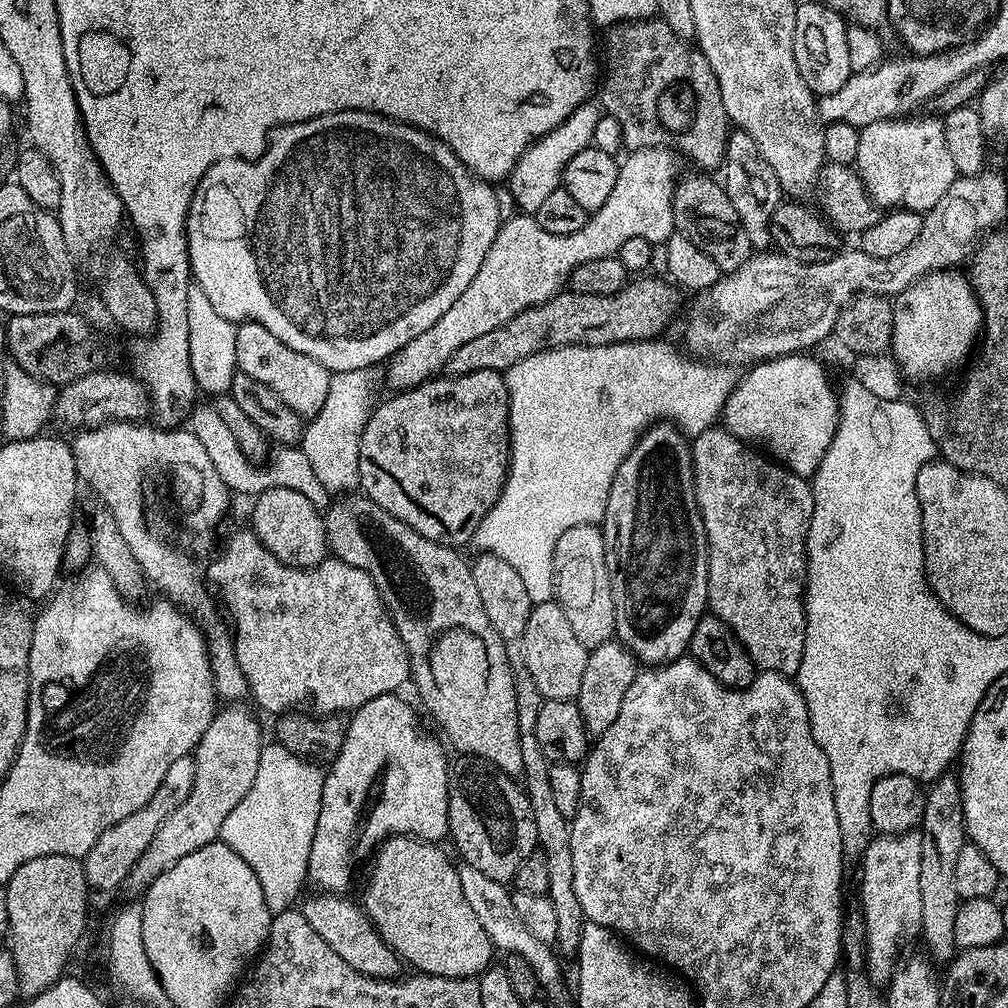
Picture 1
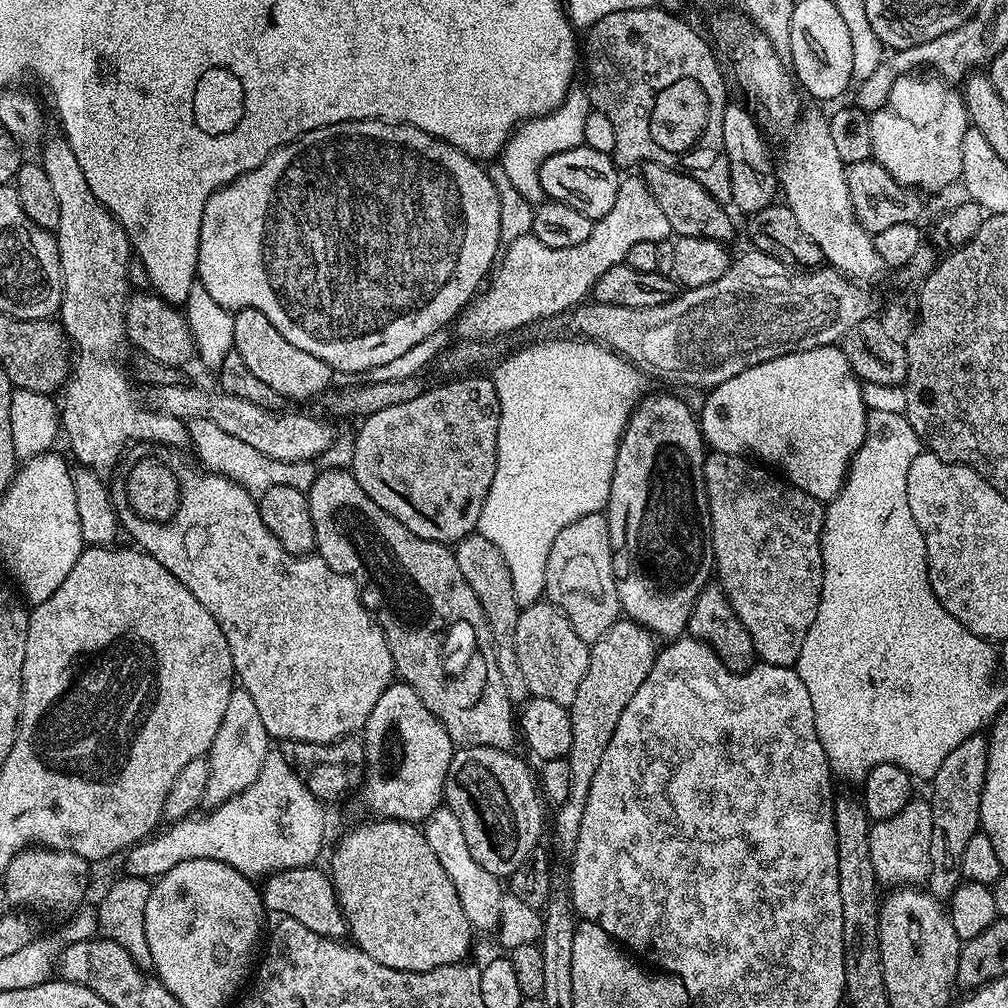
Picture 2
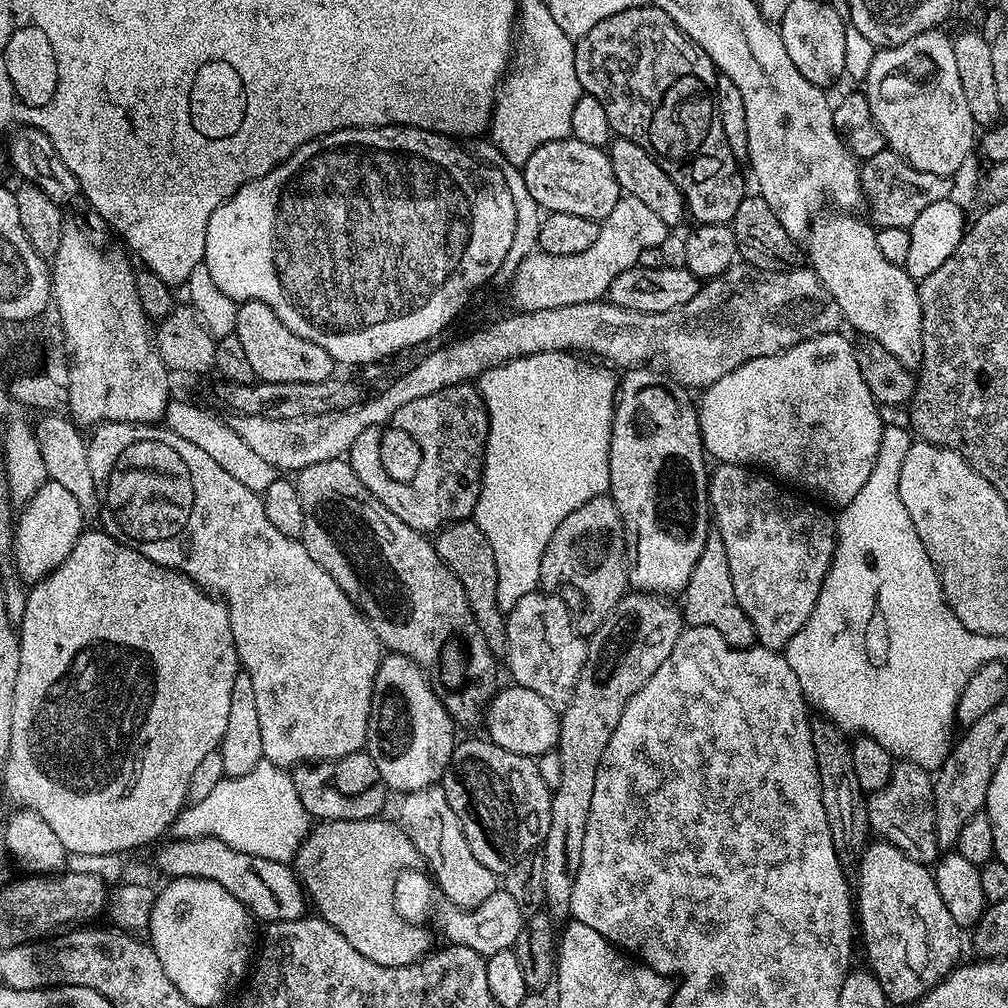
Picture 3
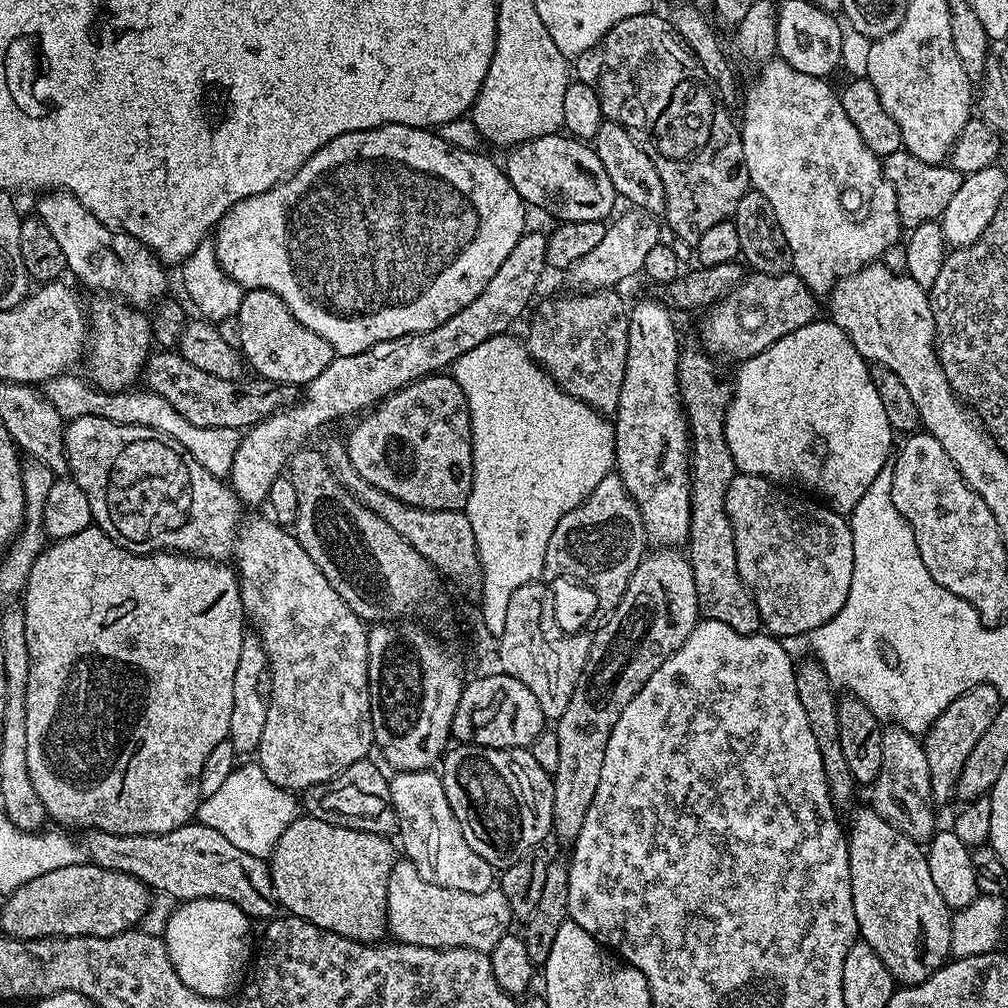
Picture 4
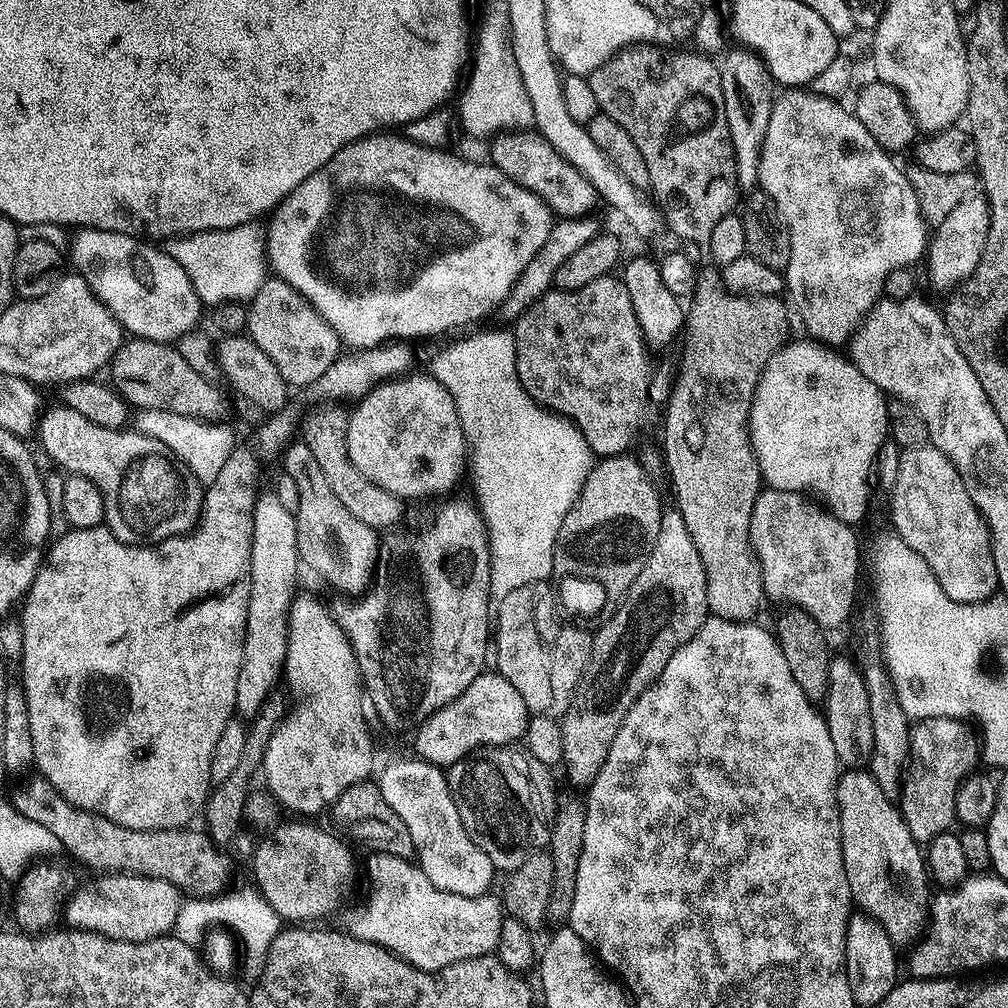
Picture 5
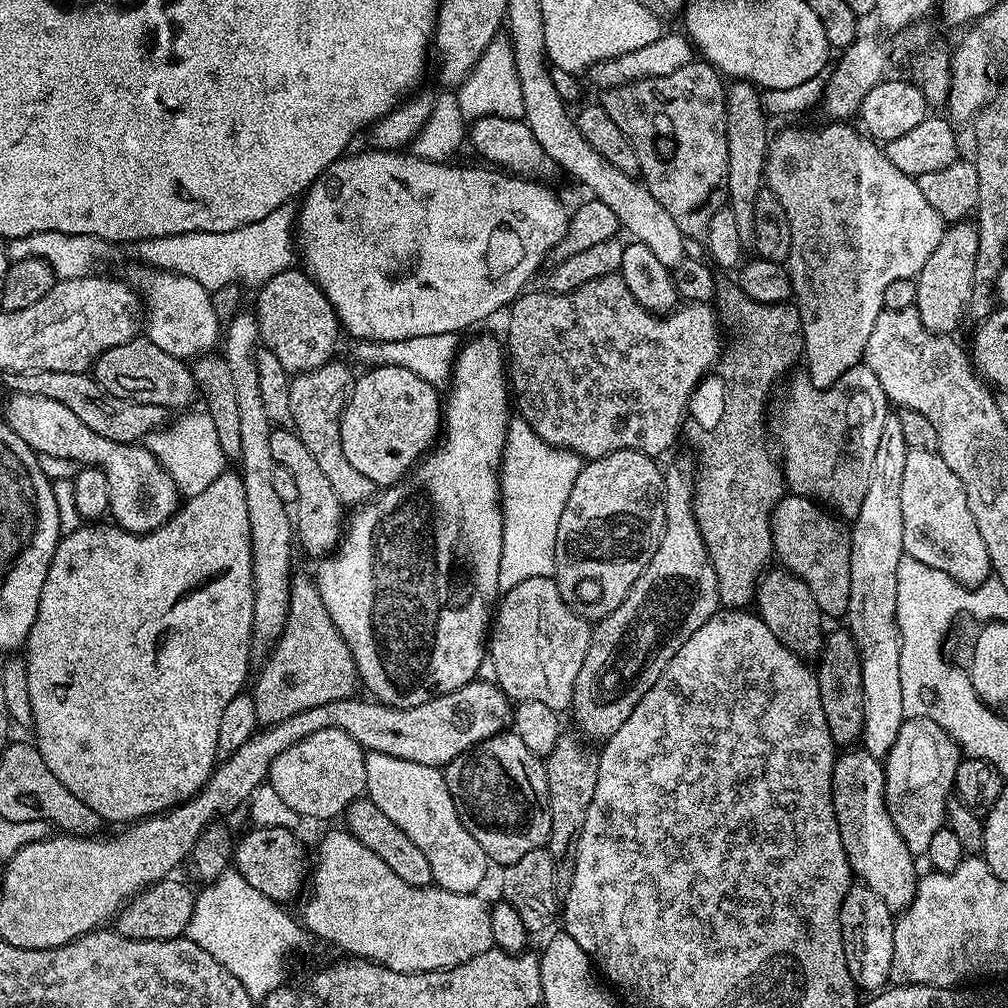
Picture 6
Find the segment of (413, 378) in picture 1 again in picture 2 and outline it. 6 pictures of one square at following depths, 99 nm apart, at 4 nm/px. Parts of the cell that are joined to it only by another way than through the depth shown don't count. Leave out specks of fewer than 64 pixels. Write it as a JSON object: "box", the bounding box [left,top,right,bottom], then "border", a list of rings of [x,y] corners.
{"box":[455,175,672,340],"border":[[[625,175],[620,181],[618,198],[614,198],[610,214],[593,223],[590,238],[586,238],[586,242],[578,242],[578,246],[555,248],[546,246],[546,242],[529,234],[507,245],[499,257],[498,265],[491,273],[486,290],[481,291],[455,321],[455,335],[460,340],[484,340],[492,338],[488,336],[504,336],[507,332],[516,332],[535,320],[544,320],[547,316],[558,315],[559,312],[567,313],[589,299],[592,287],[598,282],[598,278],[602,278],[602,274],[606,274],[606,270],[610,270],[610,266],[618,266],[627,261],[631,248],[637,242],[667,240],[672,235],[670,222],[666,222],[666,214],[662,214],[658,202],[654,202],[654,194],[650,194],[647,184],[639,175]]]}

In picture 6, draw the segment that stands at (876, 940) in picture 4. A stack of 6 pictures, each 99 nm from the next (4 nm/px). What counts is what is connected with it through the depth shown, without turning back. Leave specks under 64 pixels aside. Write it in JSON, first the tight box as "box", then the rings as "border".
{"box":[832,746,917,914],"border":[[[860,746],[841,751],[836,757],[832,771],[832,805],[834,806],[834,814],[838,818],[838,834],[842,834],[842,850],[846,850],[846,858],[848,865],[852,867],[853,877],[872,890],[893,914],[903,912],[916,893],[917,857],[902,842],[902,836],[898,834],[898,830],[888,813],[888,808],[884,805],[883,763],[875,760]]]}

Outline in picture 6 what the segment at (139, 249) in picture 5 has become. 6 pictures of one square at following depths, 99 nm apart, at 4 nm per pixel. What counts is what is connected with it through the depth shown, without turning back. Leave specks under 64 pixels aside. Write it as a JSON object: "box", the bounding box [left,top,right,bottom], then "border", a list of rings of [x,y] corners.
{"box":[126,266,222,362],"border":[[[136,266],[126,275],[127,283],[137,293],[146,297],[146,307],[142,312],[142,320],[148,323],[147,339],[154,342],[166,354],[174,354],[174,358],[188,362],[193,358],[208,354],[217,347],[222,336],[222,323],[211,305],[212,293],[202,286],[202,282],[194,282],[194,278],[179,276],[176,272],[163,272],[160,268]]]}

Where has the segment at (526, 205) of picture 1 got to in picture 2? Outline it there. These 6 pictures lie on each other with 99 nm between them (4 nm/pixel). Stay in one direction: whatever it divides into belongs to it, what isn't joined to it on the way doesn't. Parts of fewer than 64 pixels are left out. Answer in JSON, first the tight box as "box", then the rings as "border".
{"box":[498,86,594,206],"border":[[[573,86],[568,89],[568,97],[554,111],[517,124],[515,132],[504,143],[504,150],[500,153],[498,162],[506,170],[515,189],[528,203],[535,206],[545,199],[540,181],[542,162],[546,162],[546,158],[554,154],[562,154],[562,150],[574,150],[583,145],[586,122],[593,110],[594,105],[587,91],[583,87]]]}

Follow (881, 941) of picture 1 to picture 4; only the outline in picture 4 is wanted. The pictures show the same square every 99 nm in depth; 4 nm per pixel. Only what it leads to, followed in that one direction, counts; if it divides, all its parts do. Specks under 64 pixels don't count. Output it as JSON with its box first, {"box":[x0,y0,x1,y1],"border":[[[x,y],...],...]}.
{"box":[870,726,937,842],"border":[[[888,726],[882,734],[882,770],[870,786],[870,807],[890,826],[917,842],[927,842],[937,831],[936,812],[930,786],[930,766],[926,766],[923,743],[913,733],[899,726]]]}

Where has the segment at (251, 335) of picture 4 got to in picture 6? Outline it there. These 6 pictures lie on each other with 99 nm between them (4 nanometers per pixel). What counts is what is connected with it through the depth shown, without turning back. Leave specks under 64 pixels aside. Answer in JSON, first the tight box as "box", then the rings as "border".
{"box":[254,271,340,374],"border":[[[296,271],[279,272],[265,284],[259,285],[257,292],[260,293],[257,294],[256,305],[254,305],[263,347],[268,348],[270,354],[274,354],[274,358],[278,358],[278,362],[282,362],[283,368],[289,374],[309,372],[311,369],[317,369],[318,366],[327,364],[335,353],[333,350],[336,346],[338,332],[340,333],[340,323],[336,319],[336,311],[326,298],[324,291],[317,286],[307,271]]]}

